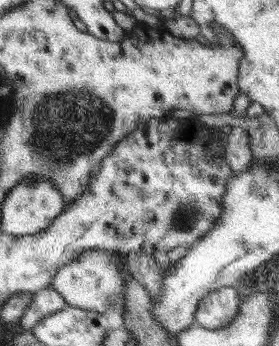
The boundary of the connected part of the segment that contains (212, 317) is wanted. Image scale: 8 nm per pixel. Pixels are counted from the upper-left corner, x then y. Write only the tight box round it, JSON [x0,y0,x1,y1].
[195,287,239,330]

